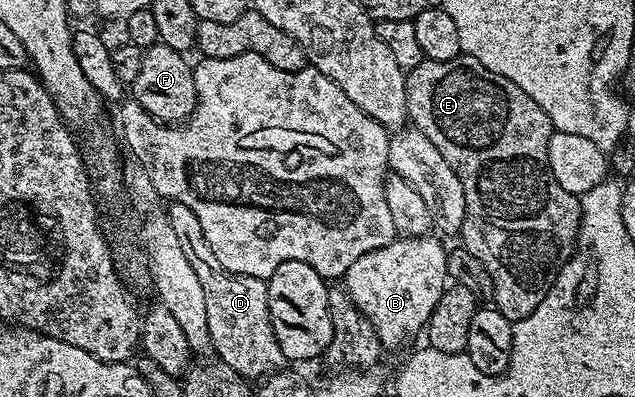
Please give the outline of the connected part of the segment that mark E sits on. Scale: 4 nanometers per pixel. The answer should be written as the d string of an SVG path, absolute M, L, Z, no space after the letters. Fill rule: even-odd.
M465 55L447 61L424 59L416 68L409 70L406 73L406 111L413 128L421 129L424 135L428 135L428 139L432 139L436 151L440 151L440 155L444 155L448 167L452 167L452 171L456 171L456 175L460 179L460 187L464 187L466 218L462 221L460 230L461 244L472 255L476 255L476 259L480 259L480 263L484 263L488 275L492 275L493 308L498 309L500 315L504 315L512 323L532 315L532 311L536 311L536 307L540 307L544 295L548 295L556 275L562 270L562 264L570 260L578 240L578 224L582 222L582 207L579 198L575 194L564 191L564 187L560 187L560 183L556 183L556 179L546 168L546 148L552 132L548 115L531 97L524 95L524 91L520 91L520 87L516 87L516 83L504 79L504 75L496 75L492 71L488 71L488 67L484 67L484 63L476 63L476 59Z

